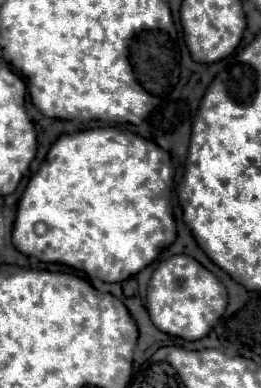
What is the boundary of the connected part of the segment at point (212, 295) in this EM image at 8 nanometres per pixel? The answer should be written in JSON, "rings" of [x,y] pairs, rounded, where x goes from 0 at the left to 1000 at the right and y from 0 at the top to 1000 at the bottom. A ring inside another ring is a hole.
{"rings":[[[651,660],[605,680],[575,716],[559,789],[605,851],[705,876],[766,876],[843,825],[851,804],[866,799],[866,773],[874,763],[858,732],[766,675],[751,675],[736,660]]]}

